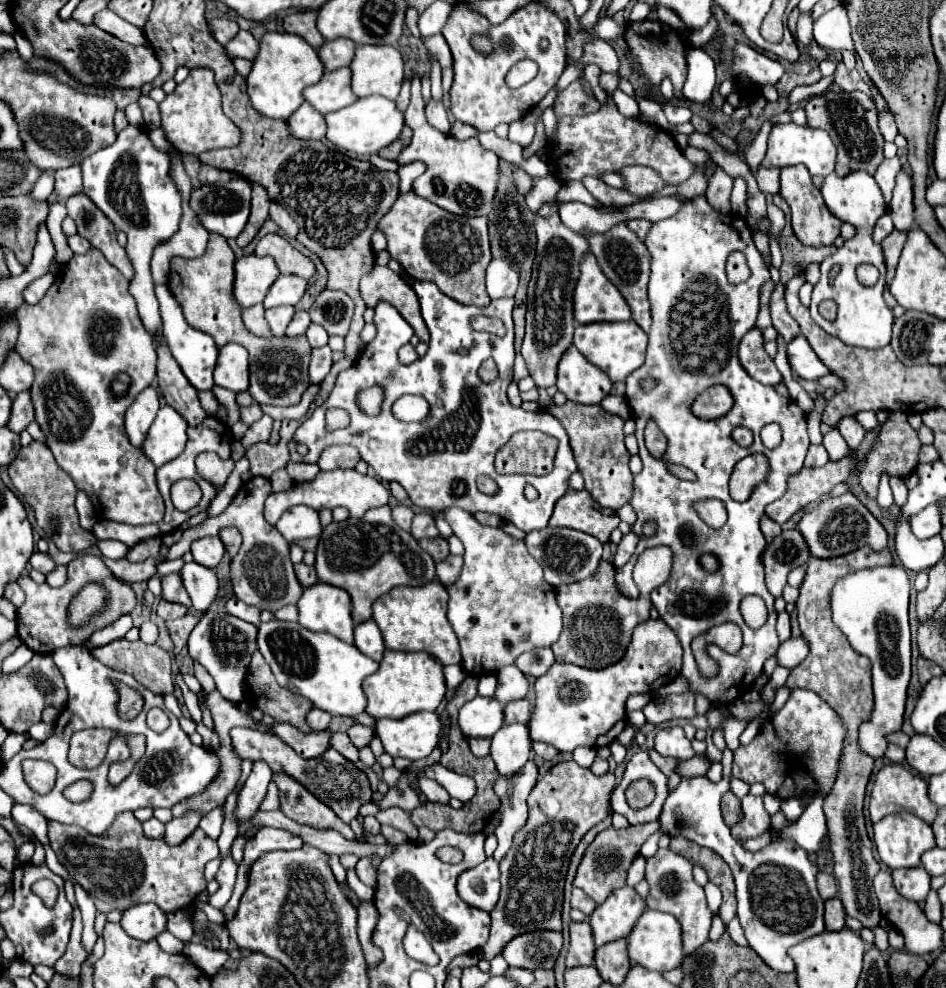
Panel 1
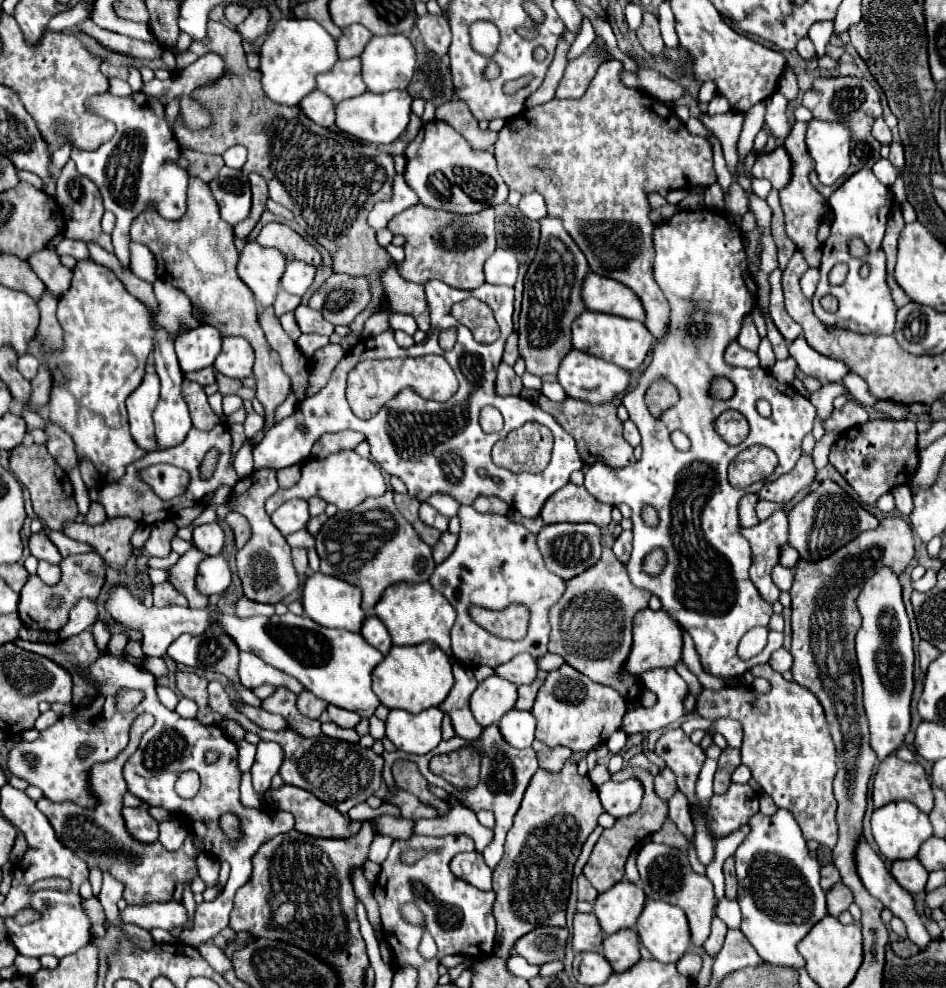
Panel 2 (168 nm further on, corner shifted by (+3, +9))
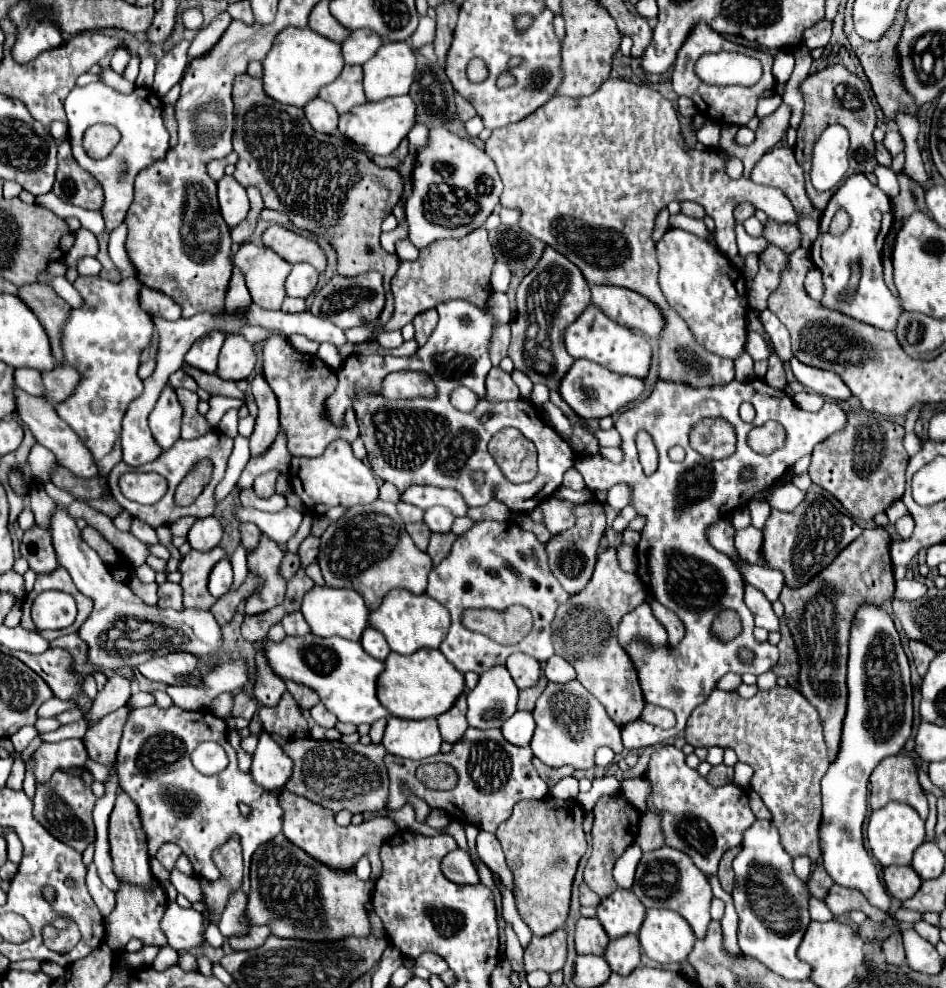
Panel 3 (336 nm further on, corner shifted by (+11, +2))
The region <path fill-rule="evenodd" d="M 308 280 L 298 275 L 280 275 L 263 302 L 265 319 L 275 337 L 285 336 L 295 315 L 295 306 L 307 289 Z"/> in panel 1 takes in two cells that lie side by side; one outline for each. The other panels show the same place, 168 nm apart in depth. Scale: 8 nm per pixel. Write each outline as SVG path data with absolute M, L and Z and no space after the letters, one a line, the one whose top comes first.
M280 275L263 302L265 310L281 305L296 306L307 289L308 280L298 275Z
M281 305L265 310L265 319L275 337L285 336L286 328L294 318L295 306Z

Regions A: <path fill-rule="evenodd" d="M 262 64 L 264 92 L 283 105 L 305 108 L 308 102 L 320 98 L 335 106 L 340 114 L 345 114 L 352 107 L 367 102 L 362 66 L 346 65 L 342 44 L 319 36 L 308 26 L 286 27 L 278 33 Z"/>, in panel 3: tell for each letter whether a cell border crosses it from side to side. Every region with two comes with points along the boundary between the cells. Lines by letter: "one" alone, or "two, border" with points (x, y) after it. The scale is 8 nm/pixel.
A: two, border (345, 64), (339, 74), (319, 91), (318, 97)

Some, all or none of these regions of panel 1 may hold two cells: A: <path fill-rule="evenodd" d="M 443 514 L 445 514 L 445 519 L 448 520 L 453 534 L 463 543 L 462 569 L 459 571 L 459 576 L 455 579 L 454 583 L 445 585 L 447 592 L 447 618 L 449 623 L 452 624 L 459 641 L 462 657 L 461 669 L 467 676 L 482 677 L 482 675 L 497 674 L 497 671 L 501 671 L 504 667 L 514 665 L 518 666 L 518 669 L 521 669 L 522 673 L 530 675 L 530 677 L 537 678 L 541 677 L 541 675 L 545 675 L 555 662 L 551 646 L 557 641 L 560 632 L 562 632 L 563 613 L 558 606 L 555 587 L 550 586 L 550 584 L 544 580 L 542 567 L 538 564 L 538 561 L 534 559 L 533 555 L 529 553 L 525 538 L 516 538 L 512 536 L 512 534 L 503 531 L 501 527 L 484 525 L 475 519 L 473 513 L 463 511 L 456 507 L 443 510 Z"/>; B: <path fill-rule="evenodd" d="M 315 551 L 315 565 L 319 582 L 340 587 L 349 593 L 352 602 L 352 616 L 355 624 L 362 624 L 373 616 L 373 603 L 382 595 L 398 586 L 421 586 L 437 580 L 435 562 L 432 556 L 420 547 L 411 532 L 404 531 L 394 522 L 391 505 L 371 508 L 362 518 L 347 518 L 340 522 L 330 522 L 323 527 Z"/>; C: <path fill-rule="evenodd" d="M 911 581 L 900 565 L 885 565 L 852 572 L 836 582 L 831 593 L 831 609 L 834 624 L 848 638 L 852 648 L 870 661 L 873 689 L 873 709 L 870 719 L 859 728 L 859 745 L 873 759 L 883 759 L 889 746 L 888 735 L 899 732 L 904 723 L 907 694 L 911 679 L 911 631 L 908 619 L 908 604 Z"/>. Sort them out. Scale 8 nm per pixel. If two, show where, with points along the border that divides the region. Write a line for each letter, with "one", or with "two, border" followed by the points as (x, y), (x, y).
A: two, border (550, 648), (537, 647), (530, 649), (520, 654), (513, 664)
B: one
C: one

